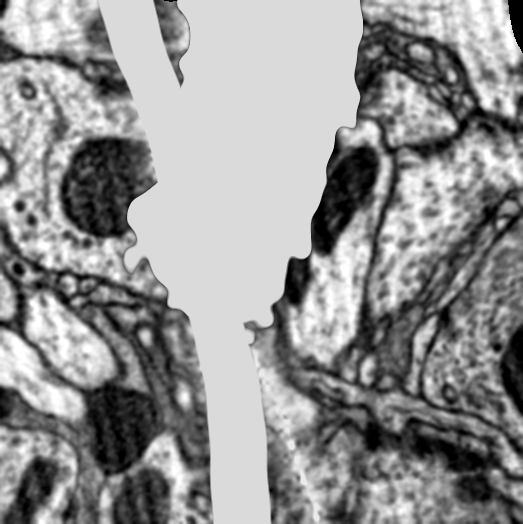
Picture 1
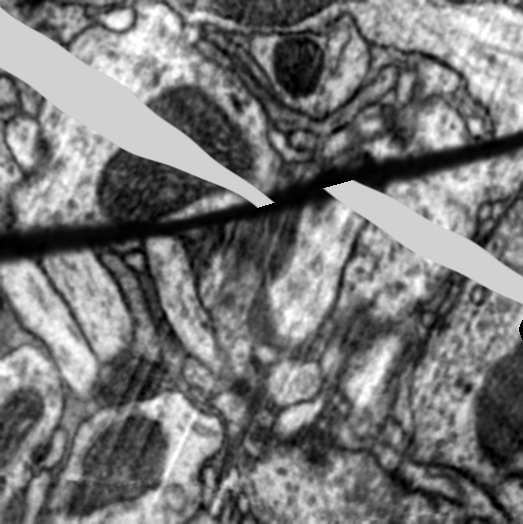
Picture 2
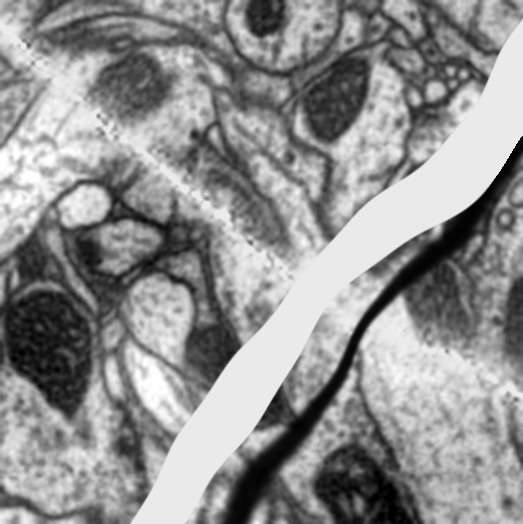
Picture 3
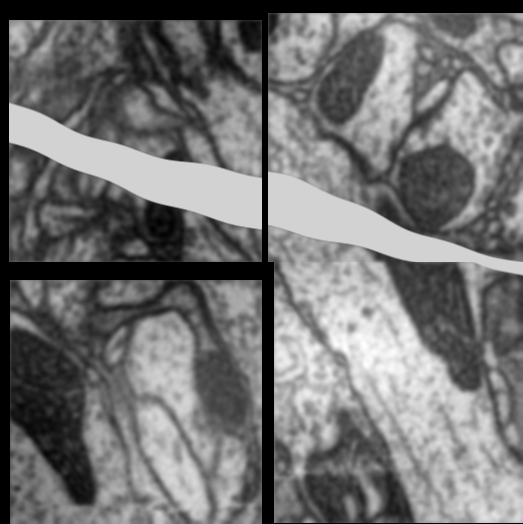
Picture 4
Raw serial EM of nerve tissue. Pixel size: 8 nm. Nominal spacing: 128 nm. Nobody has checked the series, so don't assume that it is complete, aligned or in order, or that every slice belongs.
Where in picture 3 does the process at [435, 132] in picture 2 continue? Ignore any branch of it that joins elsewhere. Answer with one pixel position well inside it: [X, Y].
[436, 92]

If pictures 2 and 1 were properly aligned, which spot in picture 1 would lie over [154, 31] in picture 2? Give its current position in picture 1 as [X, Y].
[52, 88]

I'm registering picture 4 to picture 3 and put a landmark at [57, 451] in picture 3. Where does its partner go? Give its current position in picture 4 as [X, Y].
[42, 480]

